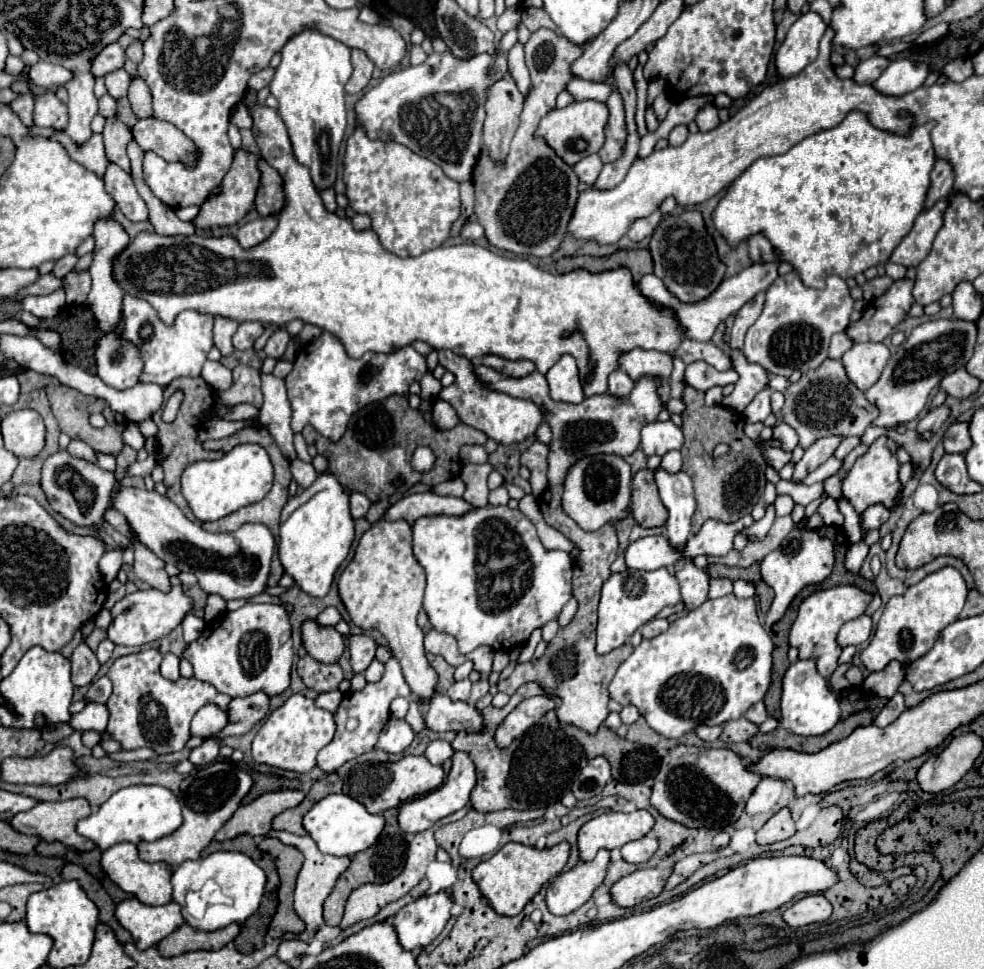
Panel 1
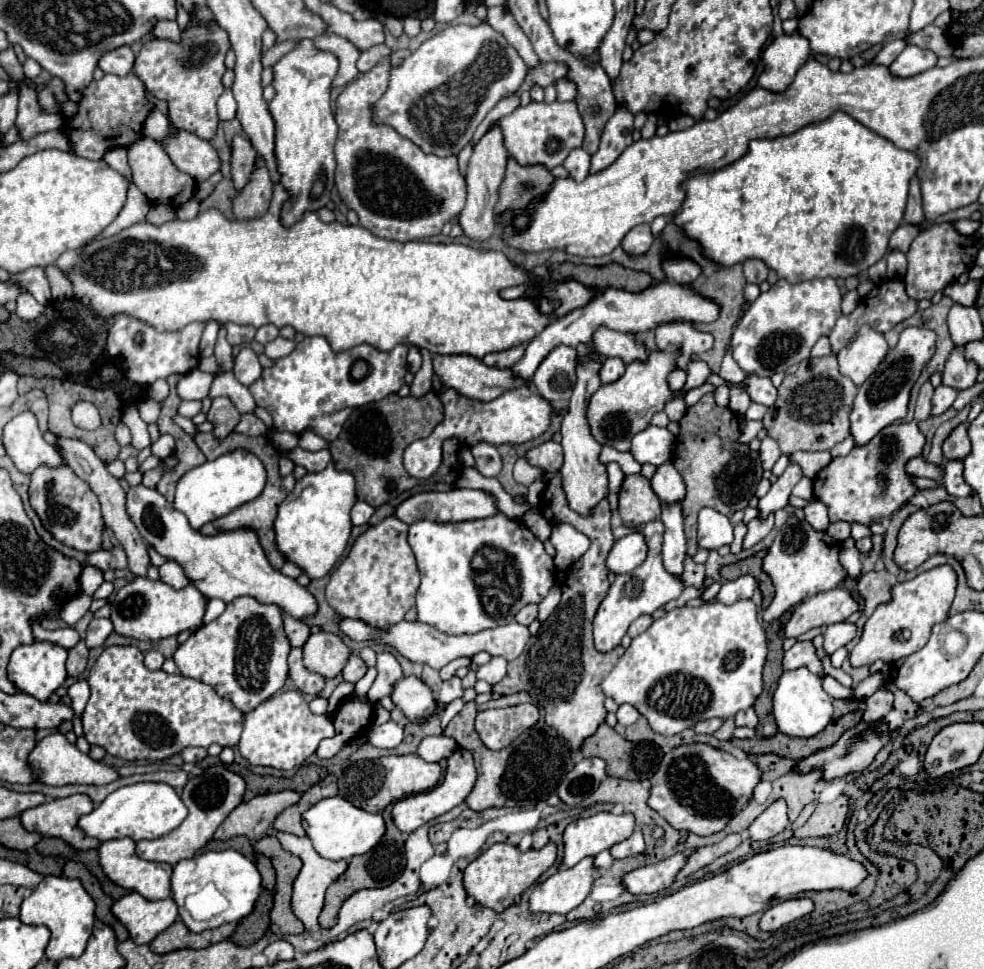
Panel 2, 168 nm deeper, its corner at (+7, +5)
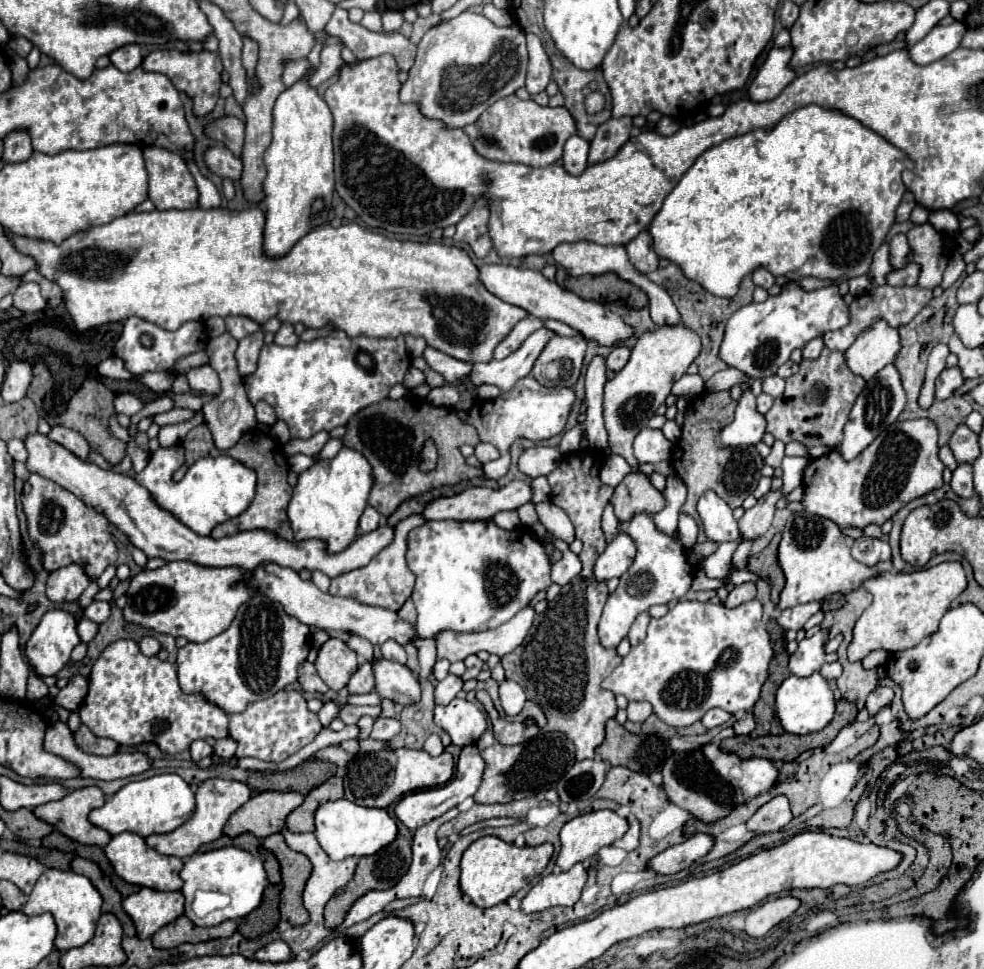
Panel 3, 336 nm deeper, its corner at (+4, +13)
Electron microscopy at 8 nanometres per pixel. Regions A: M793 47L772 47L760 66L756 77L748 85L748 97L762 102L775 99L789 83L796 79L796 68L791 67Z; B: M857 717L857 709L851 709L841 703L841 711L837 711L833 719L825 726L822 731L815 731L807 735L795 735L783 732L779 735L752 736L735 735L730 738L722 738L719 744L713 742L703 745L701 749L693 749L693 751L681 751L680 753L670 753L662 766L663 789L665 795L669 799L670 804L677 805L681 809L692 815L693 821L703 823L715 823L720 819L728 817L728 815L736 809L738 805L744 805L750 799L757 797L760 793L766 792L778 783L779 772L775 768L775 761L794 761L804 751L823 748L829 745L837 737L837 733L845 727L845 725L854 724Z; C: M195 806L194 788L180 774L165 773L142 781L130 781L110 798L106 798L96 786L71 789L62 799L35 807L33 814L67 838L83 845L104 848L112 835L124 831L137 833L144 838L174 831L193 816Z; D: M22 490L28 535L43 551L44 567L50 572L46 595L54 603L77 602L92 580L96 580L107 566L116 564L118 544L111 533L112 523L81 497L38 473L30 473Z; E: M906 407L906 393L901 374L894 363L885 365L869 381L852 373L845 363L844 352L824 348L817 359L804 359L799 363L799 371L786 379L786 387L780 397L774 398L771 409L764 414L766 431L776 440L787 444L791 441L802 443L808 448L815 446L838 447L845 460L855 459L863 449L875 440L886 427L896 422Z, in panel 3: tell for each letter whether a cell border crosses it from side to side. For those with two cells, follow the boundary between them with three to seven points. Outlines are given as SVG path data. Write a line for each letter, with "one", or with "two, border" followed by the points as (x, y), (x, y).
A: one
B: two, border (719, 744), (722, 750), (735, 752), (743, 758), (761, 756), (772, 761)
C: two, border (106, 798), (100, 806), (93, 808), (88, 813), (87, 818), (111, 836)
D: two, border (50, 572), (60, 566), (77, 562), (84, 566), (84, 570), (92, 579)
E: two, border (866, 381), (848, 412), (847, 420), (843, 425), (842, 439), (838, 446)

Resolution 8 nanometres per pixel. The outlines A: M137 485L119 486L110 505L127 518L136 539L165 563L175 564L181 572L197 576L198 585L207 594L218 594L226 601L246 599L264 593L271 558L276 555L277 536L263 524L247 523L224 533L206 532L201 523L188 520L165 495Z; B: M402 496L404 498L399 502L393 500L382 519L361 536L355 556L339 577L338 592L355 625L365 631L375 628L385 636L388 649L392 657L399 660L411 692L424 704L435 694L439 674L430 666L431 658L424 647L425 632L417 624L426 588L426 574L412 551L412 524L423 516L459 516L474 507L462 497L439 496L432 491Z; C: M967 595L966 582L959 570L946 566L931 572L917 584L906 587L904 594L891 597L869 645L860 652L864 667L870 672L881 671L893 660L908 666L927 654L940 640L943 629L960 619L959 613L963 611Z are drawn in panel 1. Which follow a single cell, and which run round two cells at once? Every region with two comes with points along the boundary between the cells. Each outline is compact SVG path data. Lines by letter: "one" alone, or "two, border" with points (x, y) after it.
A: one
B: two, border (381, 519), (404, 519), (411, 525)
C: one

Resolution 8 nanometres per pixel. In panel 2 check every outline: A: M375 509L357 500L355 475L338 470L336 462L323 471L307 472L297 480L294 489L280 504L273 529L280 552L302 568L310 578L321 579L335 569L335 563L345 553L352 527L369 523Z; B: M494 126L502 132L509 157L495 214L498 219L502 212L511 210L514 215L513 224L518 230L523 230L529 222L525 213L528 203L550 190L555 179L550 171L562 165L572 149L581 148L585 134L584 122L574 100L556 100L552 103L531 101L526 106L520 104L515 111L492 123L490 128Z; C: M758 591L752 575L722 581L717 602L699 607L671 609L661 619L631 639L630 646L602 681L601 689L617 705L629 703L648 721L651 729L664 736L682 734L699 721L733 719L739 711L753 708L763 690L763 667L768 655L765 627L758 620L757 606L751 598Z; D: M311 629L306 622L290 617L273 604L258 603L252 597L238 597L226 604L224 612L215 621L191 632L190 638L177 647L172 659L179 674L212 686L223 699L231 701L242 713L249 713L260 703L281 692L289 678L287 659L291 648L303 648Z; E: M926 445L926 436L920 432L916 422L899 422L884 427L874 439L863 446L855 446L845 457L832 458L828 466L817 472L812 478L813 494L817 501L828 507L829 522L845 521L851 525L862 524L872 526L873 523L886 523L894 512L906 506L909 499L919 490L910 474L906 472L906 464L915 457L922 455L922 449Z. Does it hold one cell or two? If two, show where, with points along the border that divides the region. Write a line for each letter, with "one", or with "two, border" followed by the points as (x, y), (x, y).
A: two, border (357, 500), (350, 509), (350, 519), (353, 524)
B: two, border (509, 158), (513, 158), (522, 165), (542, 164), (550, 170)
C: two, border (750, 599), (743, 598), (733, 603), (717, 602)
D: two, border (283, 612), (283, 629), (291, 647)
E: one

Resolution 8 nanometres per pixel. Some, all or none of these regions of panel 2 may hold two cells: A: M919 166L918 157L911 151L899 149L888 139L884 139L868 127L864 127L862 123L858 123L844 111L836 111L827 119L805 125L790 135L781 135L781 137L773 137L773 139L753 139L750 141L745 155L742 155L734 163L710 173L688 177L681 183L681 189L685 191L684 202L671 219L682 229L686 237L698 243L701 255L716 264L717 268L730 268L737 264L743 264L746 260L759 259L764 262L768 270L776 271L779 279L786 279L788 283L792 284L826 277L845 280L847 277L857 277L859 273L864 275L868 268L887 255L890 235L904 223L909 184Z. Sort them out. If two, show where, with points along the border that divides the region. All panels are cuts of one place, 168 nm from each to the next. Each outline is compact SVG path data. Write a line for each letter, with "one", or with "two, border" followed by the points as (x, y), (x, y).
A: one

